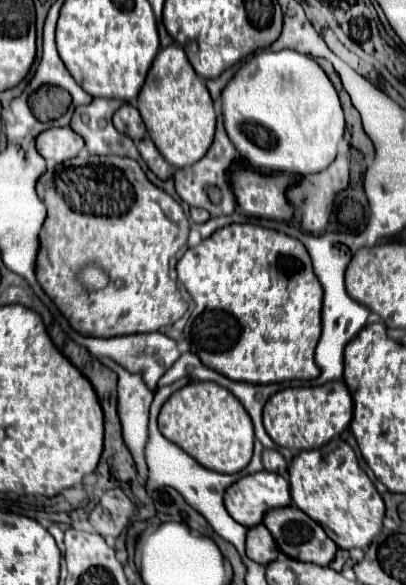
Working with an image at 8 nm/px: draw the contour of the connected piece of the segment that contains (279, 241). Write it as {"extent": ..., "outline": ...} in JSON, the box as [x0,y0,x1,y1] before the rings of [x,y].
{"extent":[176,223,322,383],"outline":[[[234,223],[234,225],[226,225],[218,231],[214,231],[208,239],[204,239],[200,245],[186,249],[186,253],[178,259],[176,263],[176,271],[178,271],[178,281],[186,287],[186,291],[190,293],[192,301],[196,303],[196,309],[192,309],[188,323],[184,327],[184,339],[188,339],[190,343],[190,351],[196,353],[196,357],[210,369],[222,373],[228,379],[234,381],[248,381],[248,383],[282,383],[282,381],[292,381],[292,379],[316,379],[320,375],[318,365],[314,363],[314,347],[320,339],[320,309],[322,309],[322,287],[312,271],[312,263],[308,257],[308,251],[304,249],[304,245],[298,239],[292,239],[284,233],[278,233],[274,229],[264,229],[260,225],[250,225],[250,223]]]}

